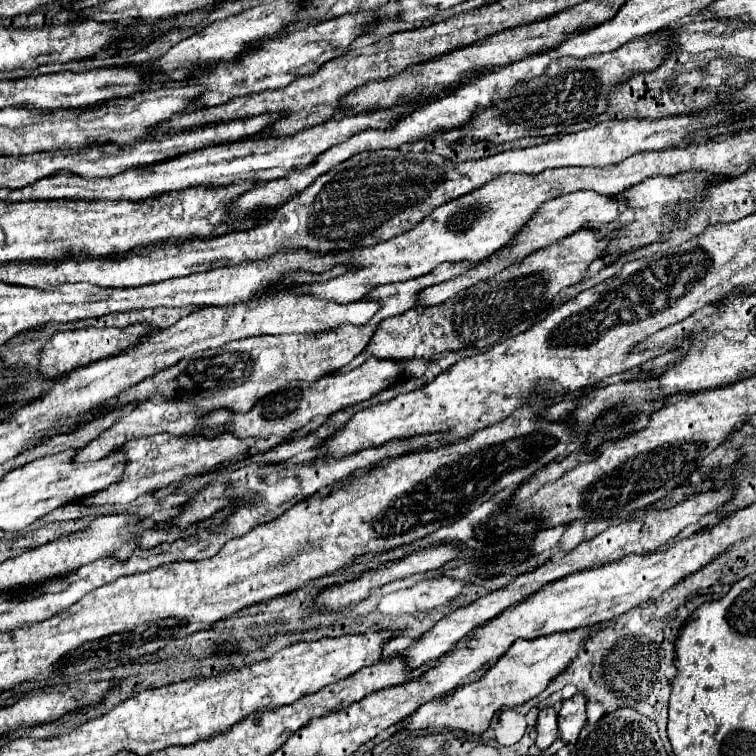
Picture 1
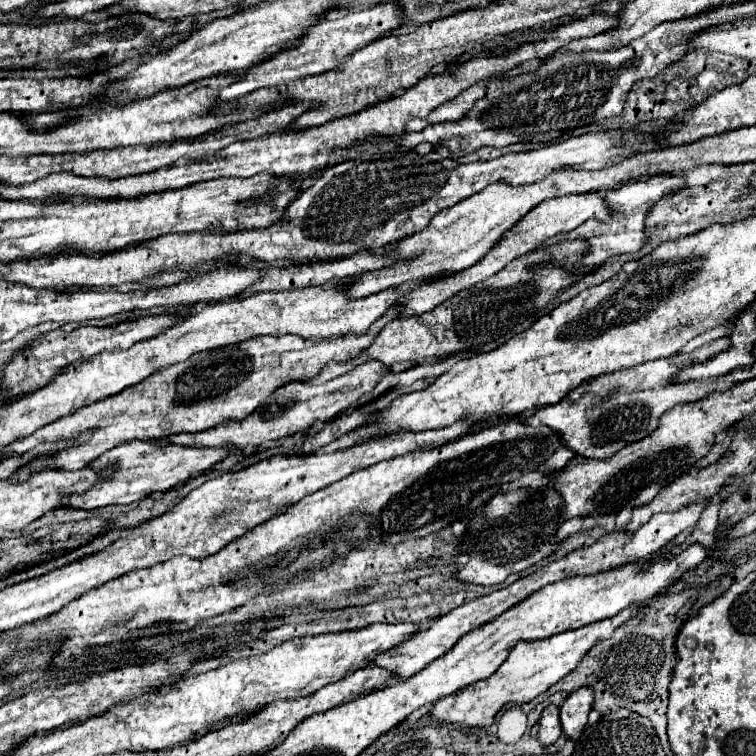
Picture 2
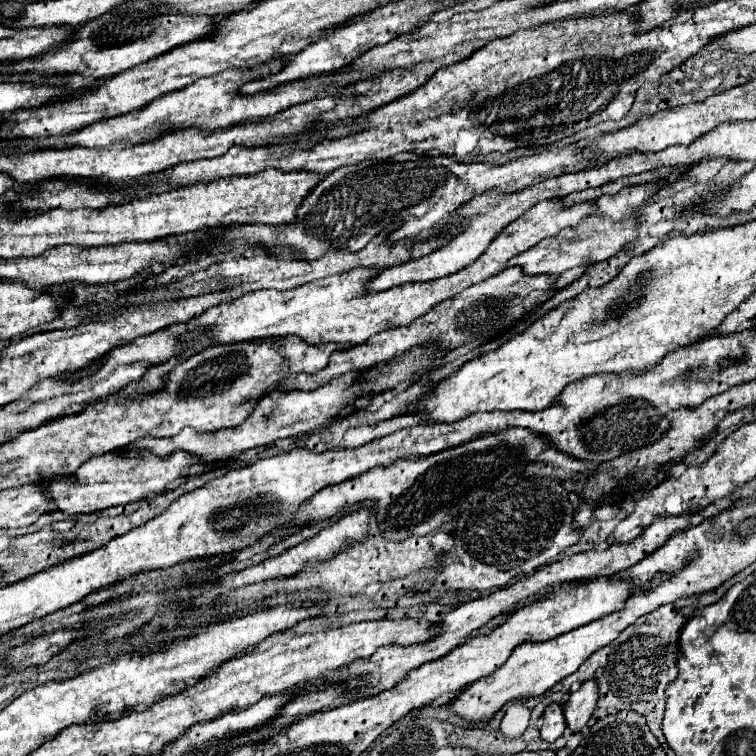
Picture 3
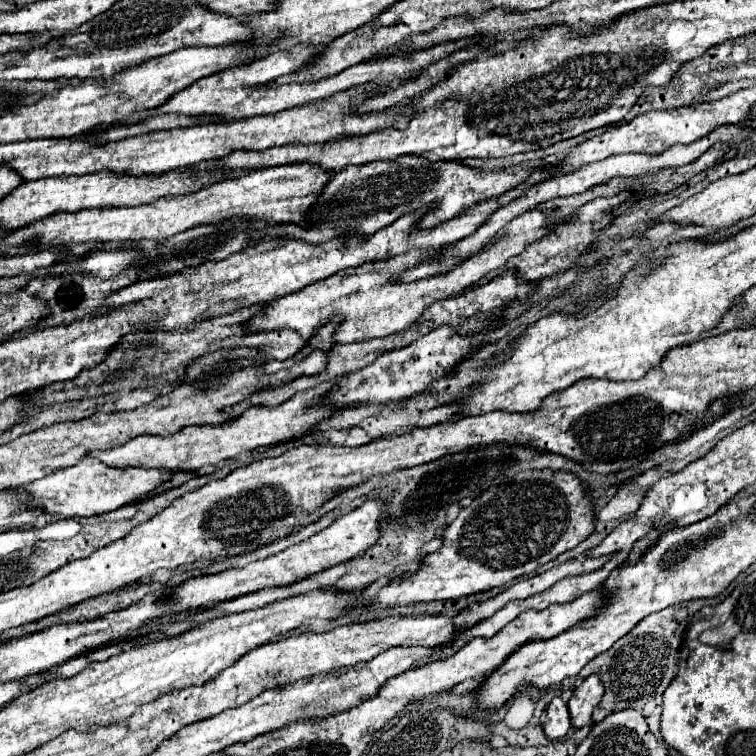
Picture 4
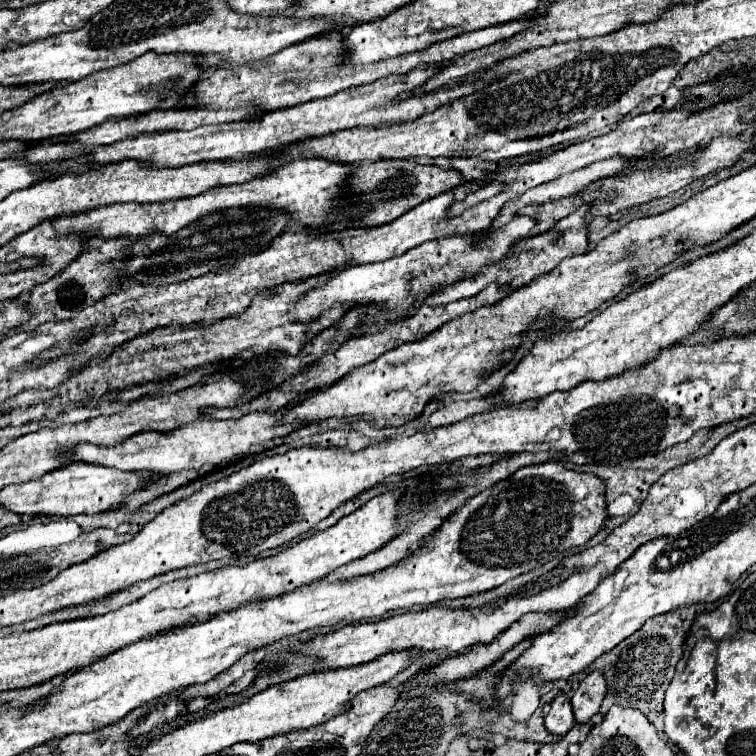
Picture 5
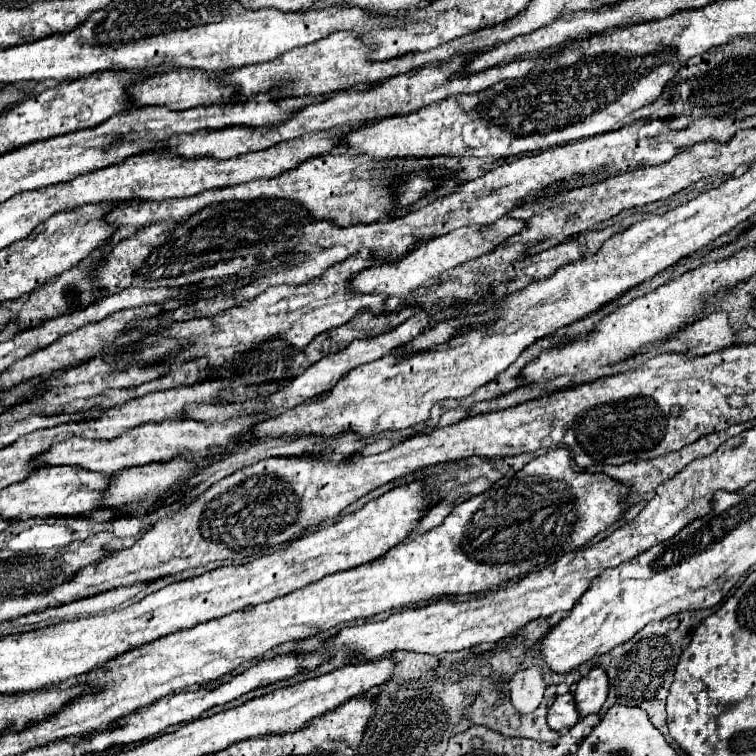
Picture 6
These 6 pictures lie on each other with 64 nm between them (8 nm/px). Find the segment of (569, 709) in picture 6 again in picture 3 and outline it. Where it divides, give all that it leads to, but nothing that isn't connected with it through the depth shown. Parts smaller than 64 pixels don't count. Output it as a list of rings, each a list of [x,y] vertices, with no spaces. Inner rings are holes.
[[[552,702],[546,706],[544,716],[542,716],[542,728],[540,728],[540,738],[544,742],[554,742],[556,738],[560,738],[566,730],[566,720],[562,714],[562,706]]]

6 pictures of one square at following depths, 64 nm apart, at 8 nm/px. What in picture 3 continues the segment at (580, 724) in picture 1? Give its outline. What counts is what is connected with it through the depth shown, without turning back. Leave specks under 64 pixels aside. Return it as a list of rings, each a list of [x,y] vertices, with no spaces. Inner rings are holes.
[[[588,680],[580,686],[580,690],[572,692],[568,702],[562,706],[564,708],[564,718],[566,718],[566,726],[570,732],[580,732],[596,706],[598,700],[598,686],[594,680]]]

